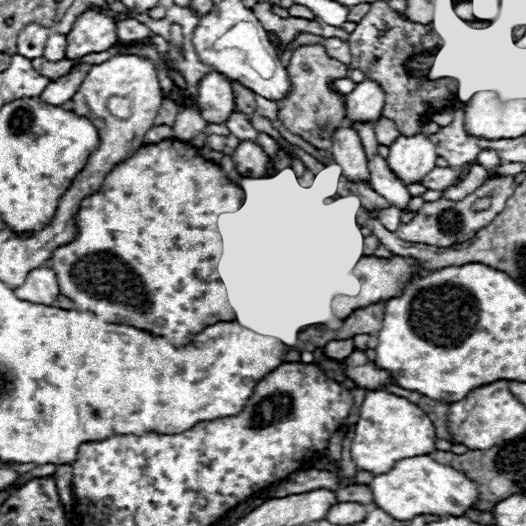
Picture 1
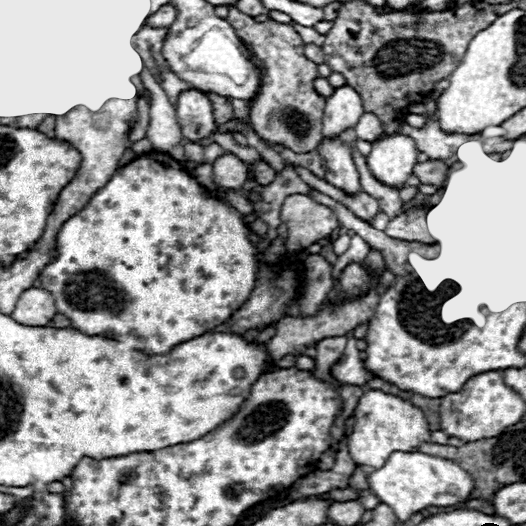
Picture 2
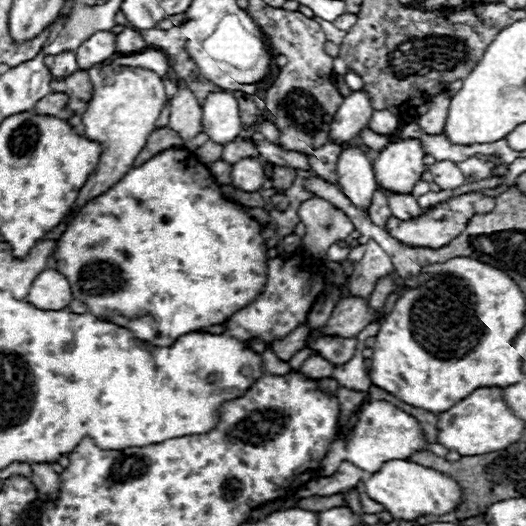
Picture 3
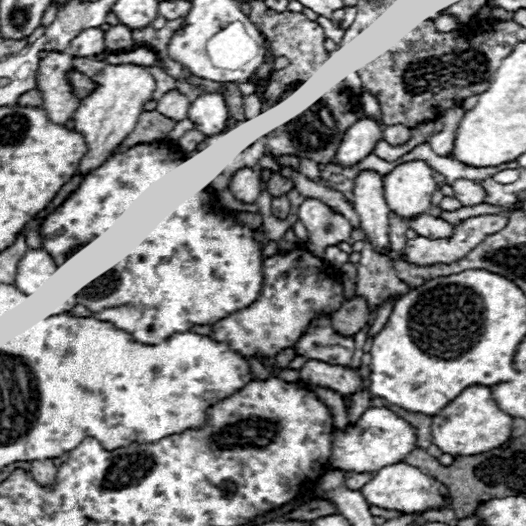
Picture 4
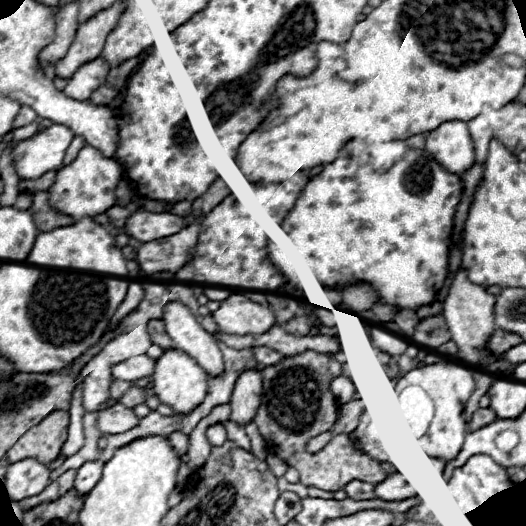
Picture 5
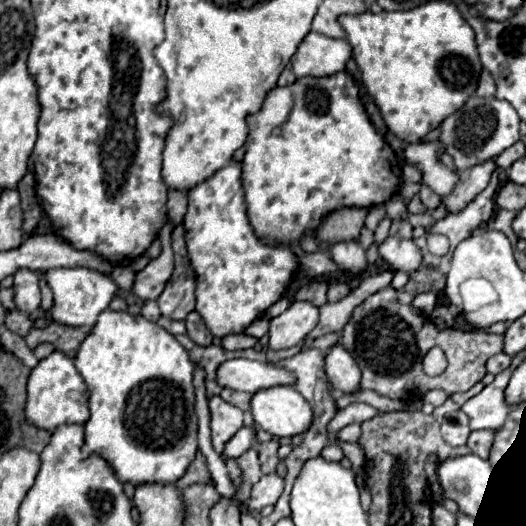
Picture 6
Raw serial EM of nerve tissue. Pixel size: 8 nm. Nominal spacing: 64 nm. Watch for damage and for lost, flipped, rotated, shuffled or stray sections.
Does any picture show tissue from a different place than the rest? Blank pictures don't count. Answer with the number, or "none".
none

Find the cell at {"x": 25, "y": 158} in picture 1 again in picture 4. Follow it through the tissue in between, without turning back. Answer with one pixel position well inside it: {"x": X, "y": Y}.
{"x": 13, "y": 162}

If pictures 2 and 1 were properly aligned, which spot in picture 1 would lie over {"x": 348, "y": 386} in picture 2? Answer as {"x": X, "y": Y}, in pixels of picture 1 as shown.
{"x": 349, "y": 387}

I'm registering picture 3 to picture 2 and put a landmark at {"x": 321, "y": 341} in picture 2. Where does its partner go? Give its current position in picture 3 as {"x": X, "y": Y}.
{"x": 332, "y": 345}

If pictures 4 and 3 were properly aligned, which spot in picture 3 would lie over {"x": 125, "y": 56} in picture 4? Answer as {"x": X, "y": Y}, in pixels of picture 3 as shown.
{"x": 132, "y": 63}

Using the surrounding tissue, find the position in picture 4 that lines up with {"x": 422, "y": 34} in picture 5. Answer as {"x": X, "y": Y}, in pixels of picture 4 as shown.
{"x": 35, "y": 401}

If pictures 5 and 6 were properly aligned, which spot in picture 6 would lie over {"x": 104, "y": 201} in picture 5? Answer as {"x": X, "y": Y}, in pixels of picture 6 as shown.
{"x": 98, "y": 297}

